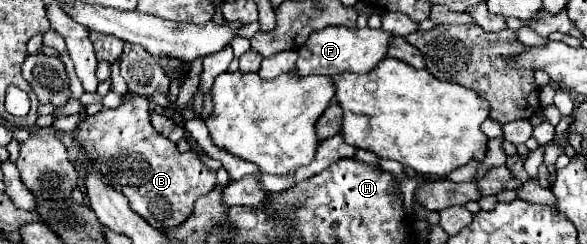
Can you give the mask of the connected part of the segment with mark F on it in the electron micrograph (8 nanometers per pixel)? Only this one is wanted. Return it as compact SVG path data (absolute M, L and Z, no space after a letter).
M323 28L319 32L313 32L309 40L299 48L297 58L297 72L301 76L307 74L327 74L335 76L339 72L355 72L355 74L367 74L371 72L385 56L387 48L391 44L393 34L385 30L371 30L371 28Z

